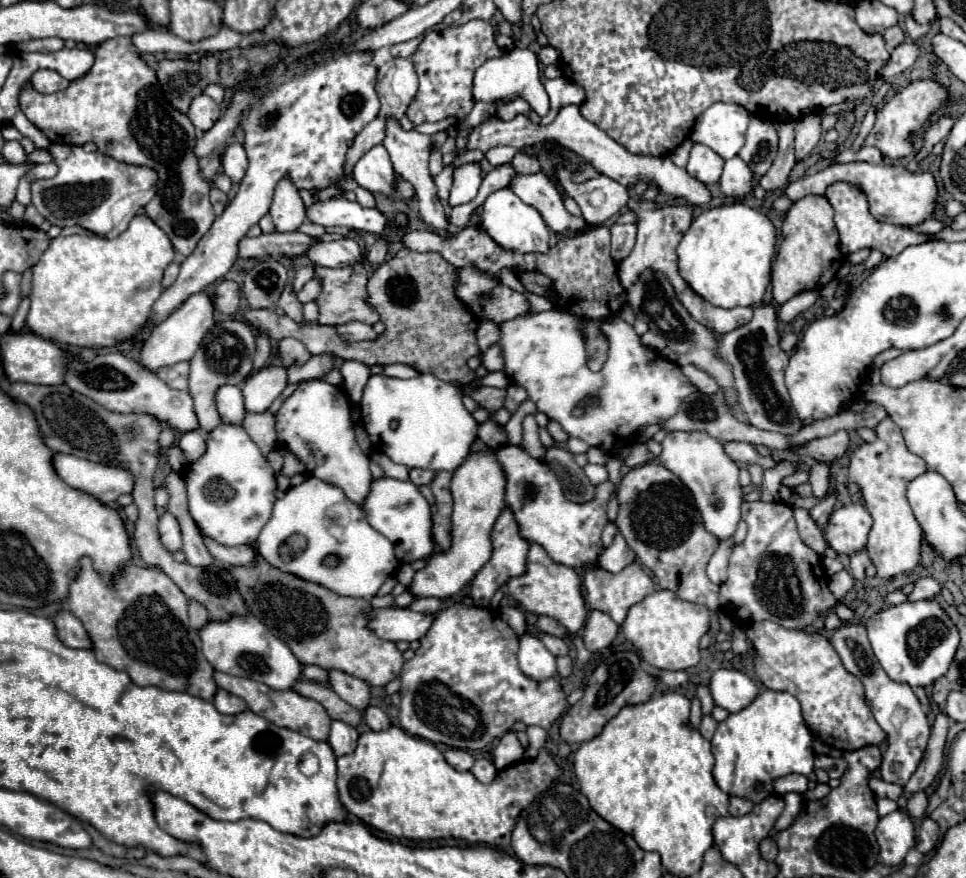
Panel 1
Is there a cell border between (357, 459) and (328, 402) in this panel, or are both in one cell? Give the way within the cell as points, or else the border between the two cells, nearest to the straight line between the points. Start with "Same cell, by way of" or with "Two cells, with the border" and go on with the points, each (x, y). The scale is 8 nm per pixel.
Same cell, by way of (351, 459)

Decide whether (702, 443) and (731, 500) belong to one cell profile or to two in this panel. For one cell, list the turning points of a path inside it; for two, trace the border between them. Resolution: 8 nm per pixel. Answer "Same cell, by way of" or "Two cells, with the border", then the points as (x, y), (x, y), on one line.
Same cell, by way of (725, 472)

